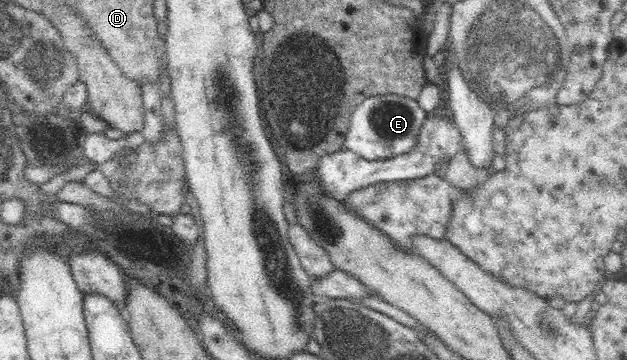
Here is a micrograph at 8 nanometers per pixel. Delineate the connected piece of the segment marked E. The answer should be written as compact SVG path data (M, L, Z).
M397 94L369 96L353 109L344 148L367 160L392 159L411 152L418 144L419 132L428 117L417 99Z

